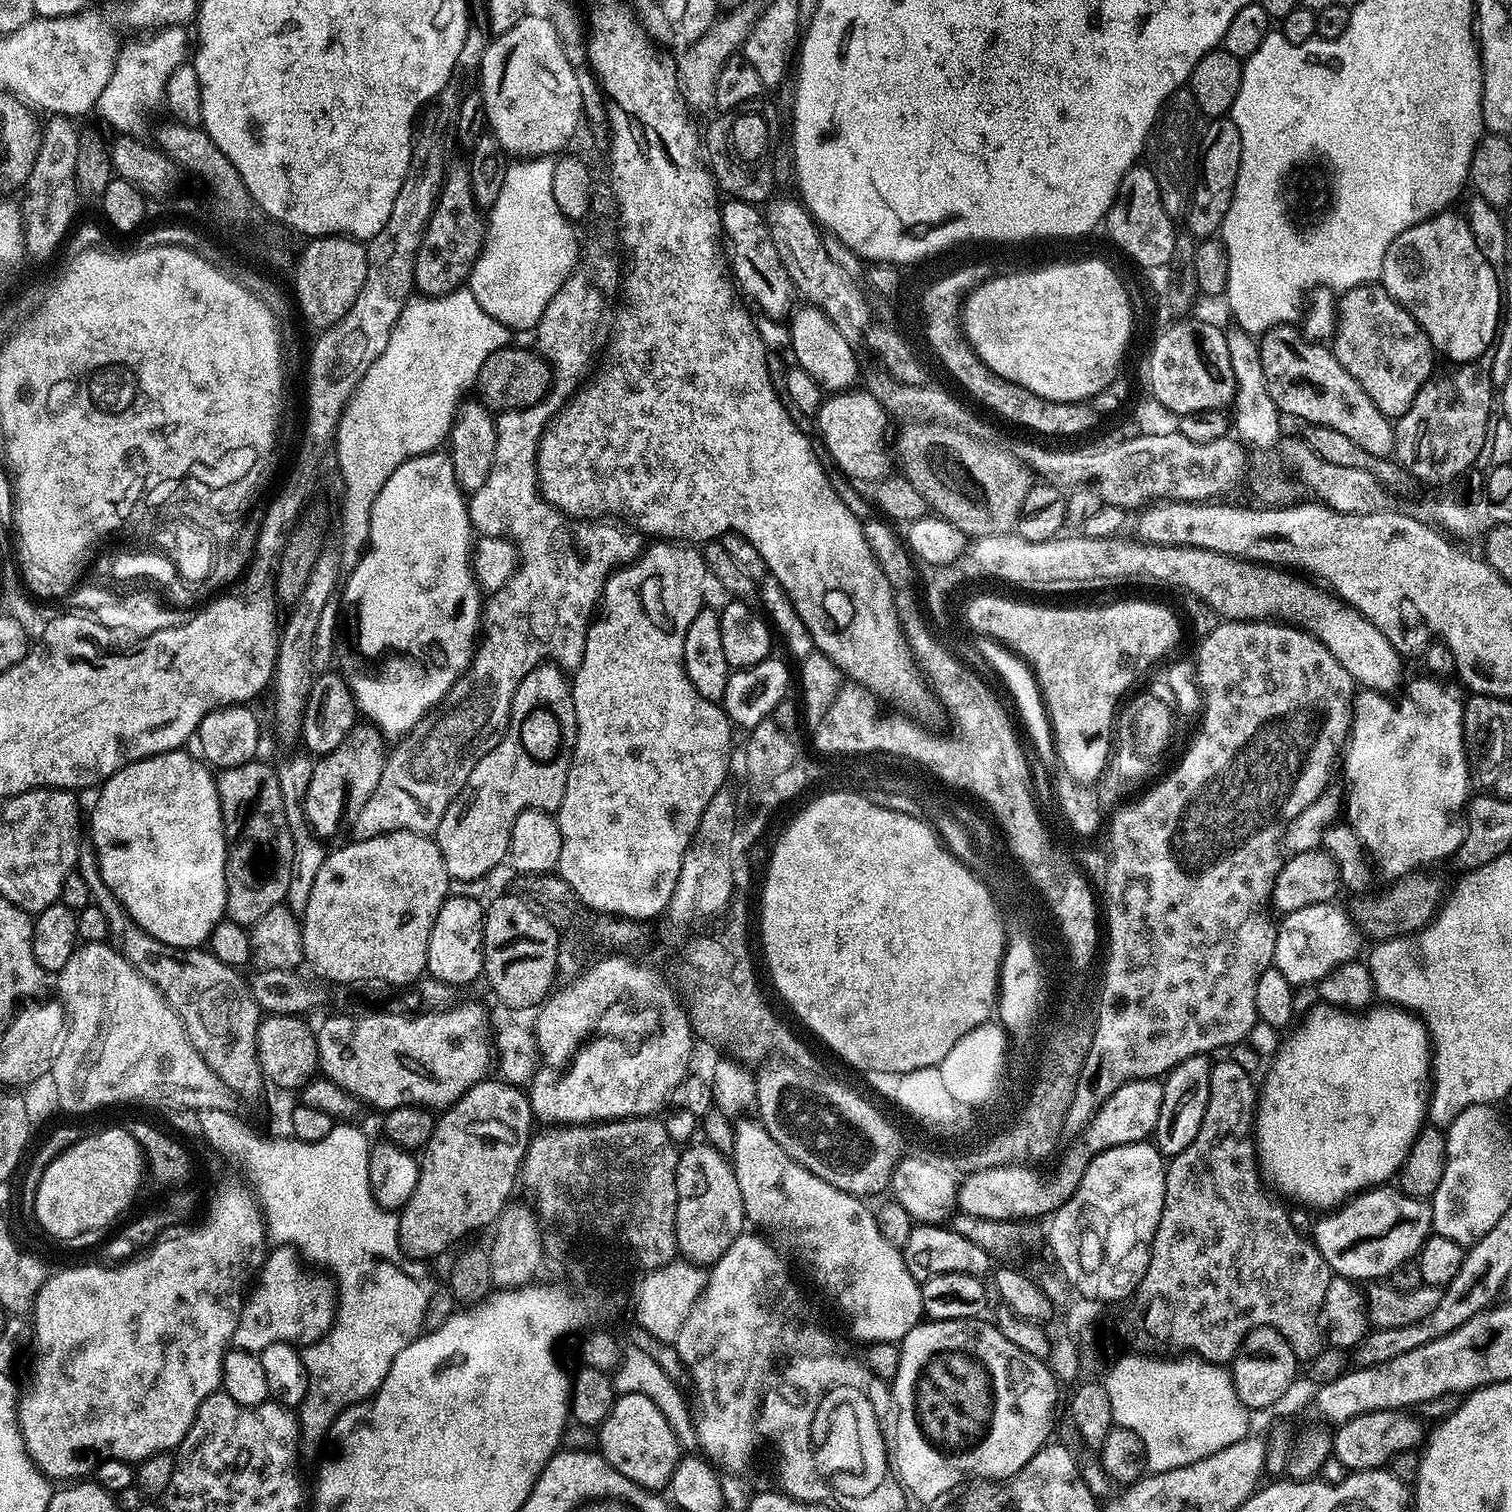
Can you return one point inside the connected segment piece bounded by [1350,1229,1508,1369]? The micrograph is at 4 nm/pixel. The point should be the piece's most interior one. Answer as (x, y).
(1474, 1289)

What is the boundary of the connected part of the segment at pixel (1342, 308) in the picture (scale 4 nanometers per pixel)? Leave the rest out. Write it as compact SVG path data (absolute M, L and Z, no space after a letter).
M1379 283L1359 284L1338 300L1339 323L1330 347L1338 362L1370 394L1370 402L1389 418L1403 418L1418 390L1434 375L1430 338Z

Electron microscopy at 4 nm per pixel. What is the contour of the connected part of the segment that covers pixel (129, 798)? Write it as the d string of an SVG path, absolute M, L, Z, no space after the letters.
M188 750L160 752L157 756L136 760L104 781L98 802L90 810L90 843L96 850L106 886L114 890L118 902L122 902L135 924L163 944L175 948L200 948L214 926L226 916L228 841L224 838L222 810L213 773L203 759L184 751Z

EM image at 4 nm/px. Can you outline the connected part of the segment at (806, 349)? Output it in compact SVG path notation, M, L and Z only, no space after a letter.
M805 303L805 308L800 306L793 307L790 313L790 319L787 321L789 332L790 353L795 363L810 378L814 378L820 383L820 387L825 393L835 394L853 387L856 380L856 354L852 350L853 341L826 318L822 309L816 308L812 303Z

